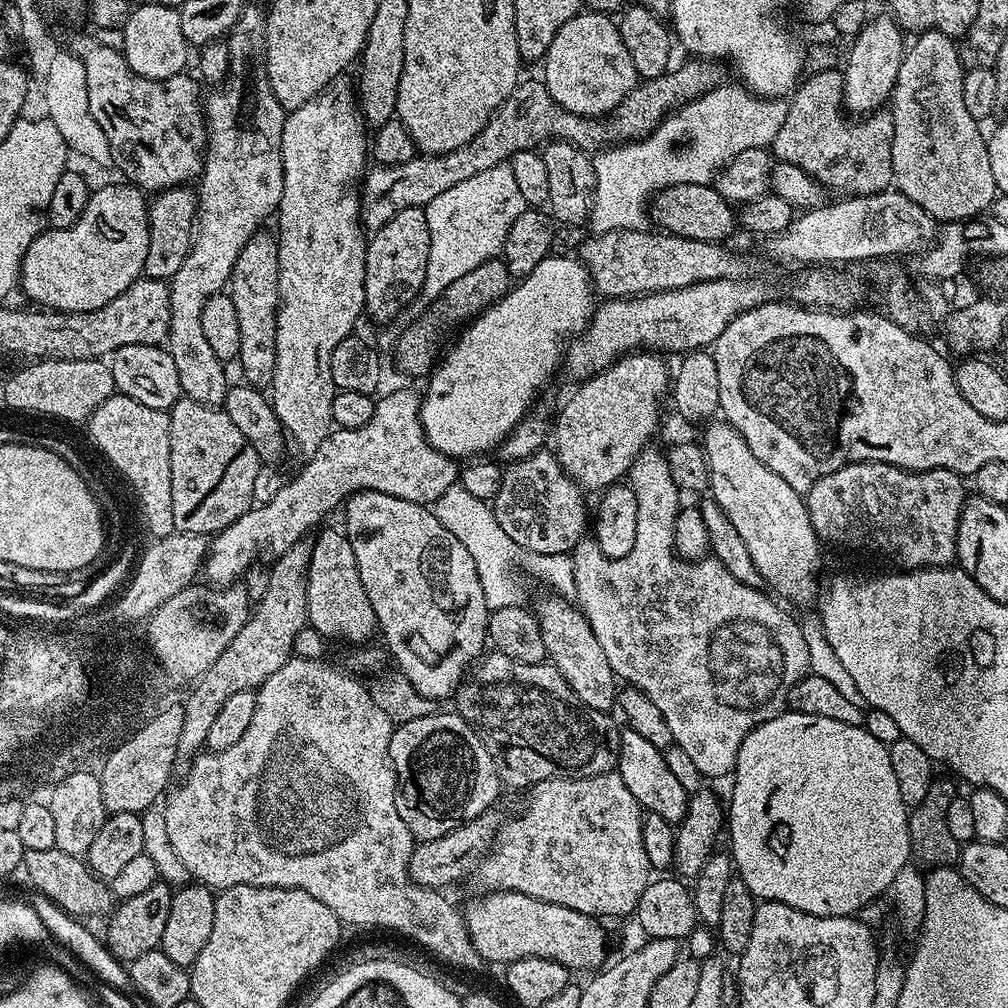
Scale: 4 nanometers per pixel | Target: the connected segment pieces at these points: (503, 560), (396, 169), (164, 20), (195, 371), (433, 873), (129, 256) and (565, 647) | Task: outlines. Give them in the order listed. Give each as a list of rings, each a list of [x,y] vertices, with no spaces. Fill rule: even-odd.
[[[453,486],[436,500],[434,511],[438,522],[442,522],[442,526],[446,526],[446,530],[450,530],[450,534],[454,534],[454,538],[458,538],[466,550],[470,550],[470,558],[474,558],[474,570],[478,570],[478,582],[482,582],[482,594],[489,598],[504,596],[500,597],[503,603],[520,604],[524,588],[516,581],[512,568],[519,566],[522,550],[508,537],[506,530],[498,526],[498,518],[494,518],[489,501],[474,498],[466,494],[464,488]]]
[[[688,58],[681,68],[673,67],[663,76],[637,83],[612,113],[601,117],[579,116],[558,106],[558,102],[550,98],[550,90],[546,90],[543,79],[521,79],[506,102],[498,106],[486,126],[482,126],[480,133],[470,138],[466,146],[458,146],[458,150],[450,150],[441,156],[418,154],[410,162],[402,162],[402,166],[373,167],[373,172],[371,169],[363,177],[358,192],[362,223],[368,230],[386,226],[398,210],[423,208],[425,204],[434,202],[438,194],[450,190],[450,186],[458,186],[458,182],[466,182],[466,178],[474,178],[474,174],[482,174],[482,170],[490,170],[511,160],[514,154],[539,149],[553,140],[561,140],[586,153],[595,154],[605,148],[649,136],[665,116],[680,105],[697,100],[702,94],[725,83],[723,67],[723,63],[715,60]]]
[[[144,4],[129,13],[120,34],[122,42],[120,49],[135,73],[143,77],[165,80],[168,77],[181,75],[185,71],[190,46],[185,42],[185,35],[181,30],[181,16],[173,6],[164,4]]]
[[[241,7],[240,20],[226,37],[229,48],[229,70],[223,81],[211,89],[203,101],[204,127],[206,129],[206,151],[204,171],[198,177],[198,199],[196,201],[196,222],[192,234],[192,244],[188,247],[182,266],[172,275],[167,285],[169,294],[169,332],[166,347],[174,366],[178,370],[181,393],[194,402],[213,406],[223,405],[230,387],[225,361],[214,354],[210,341],[202,331],[202,310],[208,298],[225,291],[232,279],[232,271],[238,254],[246,246],[248,239],[256,235],[260,224],[268,215],[280,207],[282,198],[282,126],[286,109],[274,98],[270,90],[270,78],[266,74],[266,12],[262,7]]]
[[[496,810],[483,812],[478,818],[468,820],[462,826],[450,830],[450,834],[442,834],[442,838],[419,841],[410,854],[408,867],[409,881],[422,888],[448,890],[451,884],[475,873],[479,863],[492,849],[492,841],[496,839],[496,831],[500,829],[502,816]]]
[[[127,183],[108,184],[91,193],[86,210],[68,228],[48,228],[30,242],[20,267],[19,291],[25,292],[33,305],[43,306],[54,312],[84,312],[98,310],[139,280],[146,262],[146,250],[150,246],[148,233],[149,201],[141,189]]]
[[[552,598],[556,600],[544,600],[534,608],[536,621],[542,630],[542,642],[546,642],[548,660],[560,671],[562,678],[574,690],[574,694],[590,710],[611,713],[618,704],[618,677],[610,666],[610,658],[606,658],[606,653],[602,651],[602,646],[598,643],[598,638],[594,638],[594,630],[590,622],[585,618],[583,612],[575,603],[564,598]]]

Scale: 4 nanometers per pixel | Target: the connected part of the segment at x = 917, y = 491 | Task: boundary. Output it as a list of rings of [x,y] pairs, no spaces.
[[[863,460],[857,464],[847,464],[834,470],[834,474],[818,478],[806,493],[806,503],[810,522],[825,545],[865,548],[868,552],[877,552],[878,555],[893,560],[896,563],[893,565],[900,570],[943,568],[956,560],[958,522],[966,499],[964,484],[960,475],[945,468],[907,472],[905,468],[886,462]]]

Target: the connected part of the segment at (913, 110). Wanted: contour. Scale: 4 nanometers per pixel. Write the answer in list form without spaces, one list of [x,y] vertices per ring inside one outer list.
[[[926,31],[919,33],[907,45],[905,54],[903,56],[902,64],[898,70],[898,78],[895,79],[895,88],[890,97],[890,111],[892,114],[892,126],[894,128],[894,138],[891,142],[891,164],[892,177],[895,187],[904,195],[908,196],[912,202],[916,202],[918,206],[924,208],[926,212],[931,215],[935,221],[938,222],[955,222],[957,220],[973,219],[981,215],[982,210],[987,211],[993,201],[996,199],[998,193],[996,191],[996,183],[994,182],[994,174],[991,173],[990,158],[988,152],[988,145],[985,137],[981,136],[979,121],[977,117],[970,114],[966,108],[965,98],[962,95],[964,89],[964,67],[960,61],[959,47],[955,39],[951,36],[944,35],[940,31]]]

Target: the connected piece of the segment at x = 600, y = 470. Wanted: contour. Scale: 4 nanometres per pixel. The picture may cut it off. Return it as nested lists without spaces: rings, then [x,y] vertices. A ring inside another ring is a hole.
[[[637,350],[603,368],[594,376],[579,385],[580,388],[564,404],[556,424],[554,420],[554,451],[558,462],[566,470],[566,474],[581,489],[589,493],[599,493],[612,484],[623,481],[627,477],[632,463],[645,451],[648,438],[655,432],[660,422],[660,399],[665,399],[670,388],[670,364],[664,361],[663,355],[652,350]]]

